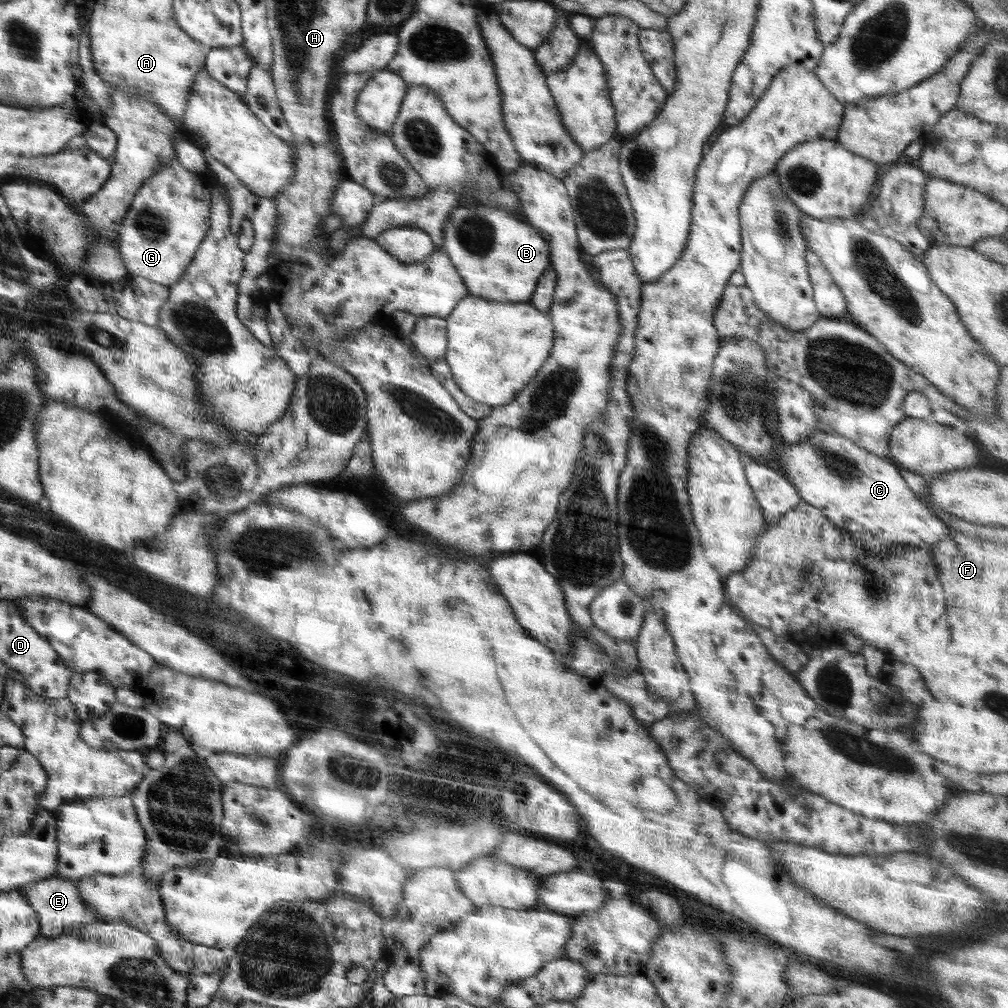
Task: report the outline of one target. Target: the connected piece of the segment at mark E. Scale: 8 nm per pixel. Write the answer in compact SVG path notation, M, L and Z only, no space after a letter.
M46 878L46 880L38 880L32 884L22 884L20 891L24 891L26 899L31 902L33 910L38 914L40 921L40 935L46 938L58 938L62 934L70 934L80 928L80 926L88 926L88 924L100 924L103 922L98 914L82 899L78 885L70 879Z

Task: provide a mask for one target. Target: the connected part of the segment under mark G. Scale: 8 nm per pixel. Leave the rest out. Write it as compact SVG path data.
M177 160L162 166L154 176L142 183L137 196L134 196L133 202L130 203L129 210L122 217L116 237L116 250L122 256L126 272L164 287L177 284L210 230L211 204L212 195L209 192L208 182L202 175L184 168Z

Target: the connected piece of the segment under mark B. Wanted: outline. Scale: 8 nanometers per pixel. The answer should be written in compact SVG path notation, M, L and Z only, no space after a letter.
M469 201L452 210L443 228L442 250L446 251L452 265L458 269L469 295L502 303L527 303L534 295L538 279L551 266L549 242L535 232L528 222L512 216L504 208L490 208L484 204L476 204L478 208L472 206L474 204Z

